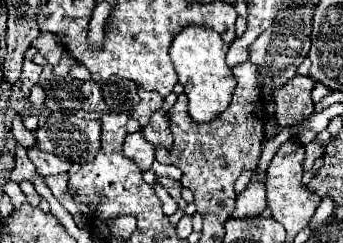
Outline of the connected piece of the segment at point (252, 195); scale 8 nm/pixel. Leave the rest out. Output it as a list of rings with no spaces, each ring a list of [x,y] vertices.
[[[251,180],[241,194],[237,194],[235,208],[231,212],[233,218],[253,218],[259,216],[265,208],[265,182]]]

